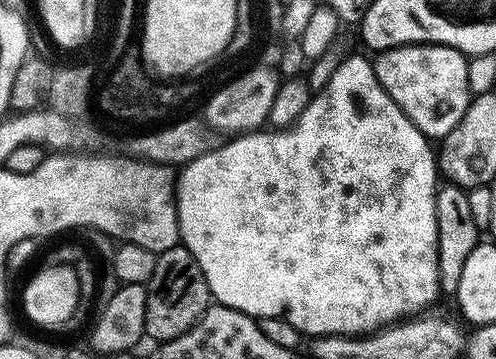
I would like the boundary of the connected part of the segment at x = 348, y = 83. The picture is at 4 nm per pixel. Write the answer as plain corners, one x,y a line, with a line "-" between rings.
348,55
342,60
336,73
329,79
328,84
319,90
317,94
312,95
309,106
299,115
298,120
290,128
284,128
282,130
255,130
250,134
239,134
228,140
231,140
228,144
220,143
201,158
197,158
192,164
186,165
177,180
179,235
181,237
182,247
189,249
195,261
201,266
201,270
207,279
207,285
209,286
211,295
218,303
235,308
239,312
244,312
247,316
254,316
256,318
261,316
286,316
289,322
293,322
293,326
297,326
300,332
311,338
317,336
353,336
359,338
364,334
374,334
384,326
391,326
396,322
402,321
404,318
410,317
412,314
422,313
426,309
423,307
426,304
433,303
435,296
438,297
440,295
439,267
437,266
437,214
435,213
437,156
433,148
427,145
430,144
428,137
424,136
422,132
419,132
417,126
413,126
413,122
395,105
393,98
389,98
387,91
379,85
379,79
375,77
375,70
370,59
366,60
363,56

